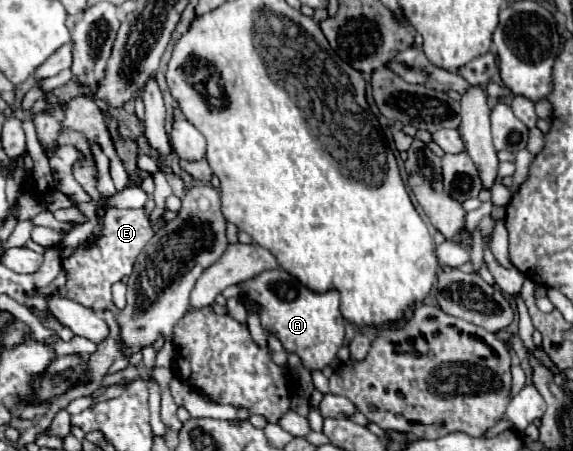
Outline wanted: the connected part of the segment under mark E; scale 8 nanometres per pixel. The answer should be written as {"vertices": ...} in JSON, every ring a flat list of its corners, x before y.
{"vertices":[[144,207,140,209,106,209,100,221,102,233,94,241,80,243,70,257,62,259,66,271,66,285,52,295,78,301,88,309,106,311,112,307,112,285,122,277,130,277,138,255,144,251,148,241,154,237,152,219]]}

